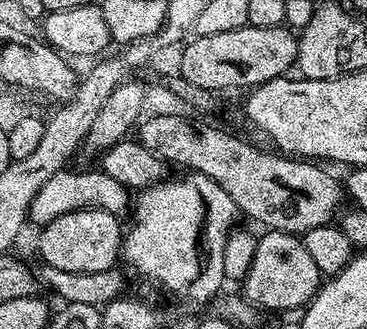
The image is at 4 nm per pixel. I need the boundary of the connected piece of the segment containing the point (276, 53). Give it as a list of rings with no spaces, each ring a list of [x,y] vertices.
[[[243,25],[238,31],[222,31],[222,35],[193,36],[181,48],[181,61],[178,64],[178,73],[185,77],[187,84],[202,90],[219,91],[218,89],[251,90],[257,85],[264,85],[276,77],[283,77],[296,64],[298,55],[298,37],[293,30],[287,27],[254,27]]]

